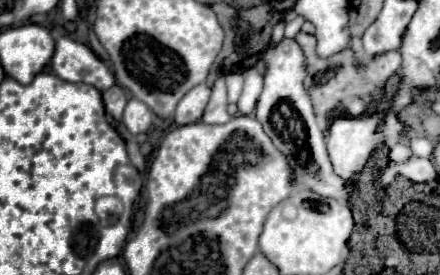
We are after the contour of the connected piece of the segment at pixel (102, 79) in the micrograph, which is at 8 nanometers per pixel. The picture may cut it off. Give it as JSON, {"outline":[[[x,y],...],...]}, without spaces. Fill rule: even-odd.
{"outline":[[[67,36],[57,38],[51,68],[59,78],[67,82],[85,82],[101,92],[115,84],[115,78],[105,62],[87,44],[75,42]]]}

